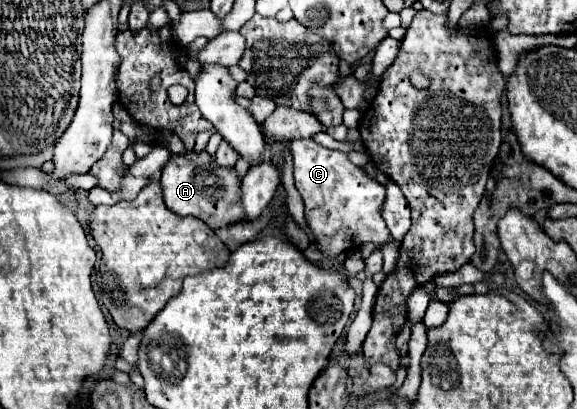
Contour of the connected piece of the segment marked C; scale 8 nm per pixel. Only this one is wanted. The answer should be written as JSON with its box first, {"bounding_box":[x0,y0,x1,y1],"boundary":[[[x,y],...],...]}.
{"bounding_box":[294,139,390,259],"boundary":[[[294,139],[294,181],[306,205],[306,223],[320,251],[334,259],[340,253],[354,251],[364,243],[382,245],[390,239],[390,231],[382,219],[384,185],[370,179],[356,167],[346,153],[318,145],[314,139]]]}

